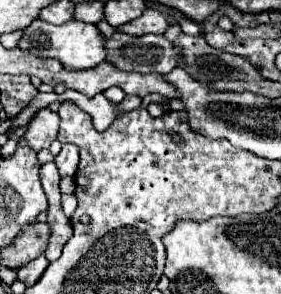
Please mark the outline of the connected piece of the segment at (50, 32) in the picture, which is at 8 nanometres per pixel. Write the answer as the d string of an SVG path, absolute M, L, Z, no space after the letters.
M33 20L31 26L25 28L25 34L23 34L21 42L19 42L19 48L23 48L25 52L33 52L37 56L43 56L43 58L57 58L69 70L95 68L107 56L105 38L97 30L97 26L87 24L87 22L79 22L79 20L69 20L63 26L53 26L53 24L43 22L43 20Z

